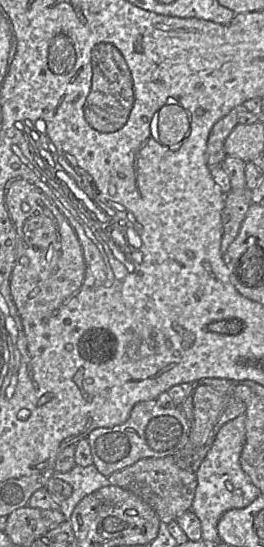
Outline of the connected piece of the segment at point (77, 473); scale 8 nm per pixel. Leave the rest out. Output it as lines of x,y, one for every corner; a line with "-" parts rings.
93,464
86,467
75,465
68,472
53,471
50,475
67,482
72,487
70,497
59,504
59,510
66,521
70,521
75,506
84,497
110,484
108,478
103,476

